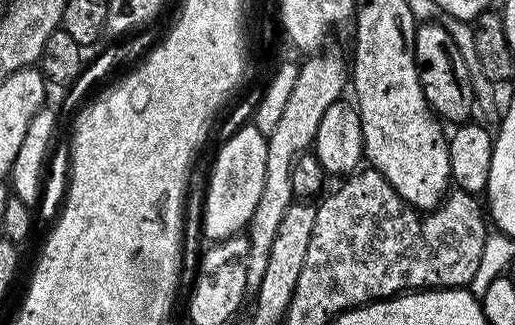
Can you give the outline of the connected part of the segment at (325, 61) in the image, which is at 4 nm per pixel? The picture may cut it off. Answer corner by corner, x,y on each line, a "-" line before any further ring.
318,51
312,55
304,58
305,62
299,65
297,69
297,78
295,79
295,87
291,87
291,95
287,99
286,105
283,107
283,115
279,115
279,123
275,123
275,127
267,135
265,146
267,147
267,163
265,164
265,170
263,171
263,195
259,195
259,203
255,203
255,211
251,215
249,224
247,226
247,236
249,238
249,246
247,247
247,287
253,285
253,281
263,283
263,274
267,271
267,259
271,256
271,246
275,240
276,229
279,227
280,220
283,219
284,212
287,211
287,207
293,205
295,200
293,195
293,164
295,159
300,157
302,153
306,152
316,142
317,132
319,131
319,125
325,120
327,112
332,108
336,101
342,100
343,94
347,89
347,61
340,57
337,53
325,53
326,51

